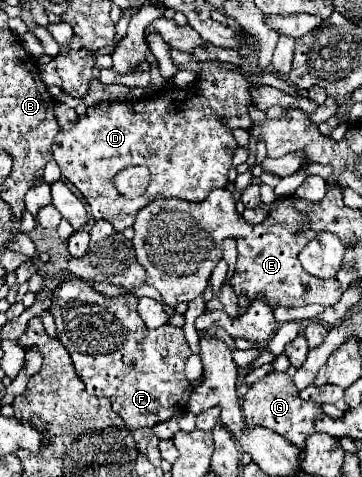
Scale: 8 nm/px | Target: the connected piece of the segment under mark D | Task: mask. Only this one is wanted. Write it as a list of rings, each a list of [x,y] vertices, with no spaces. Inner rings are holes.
[[[171,49],[171,59],[179,69],[193,71],[197,75],[195,83],[181,89],[181,87],[167,87],[157,89],[145,99],[123,99],[123,101],[103,101],[95,107],[89,107],[85,115],[69,131],[61,131],[59,137],[53,141],[53,159],[63,171],[63,177],[73,183],[79,193],[85,197],[91,213],[95,219],[107,219],[117,231],[125,231],[133,227],[133,221],[147,205],[157,197],[177,197],[185,201],[205,201],[211,189],[223,189],[227,185],[227,171],[231,167],[233,153],[237,149],[237,141],[233,137],[233,129],[251,129],[253,119],[249,117],[251,107],[251,83],[241,71],[233,71],[223,67],[217,61],[195,61],[189,53],[179,49]],[[219,115],[225,117],[225,125],[219,123]],[[131,165],[145,165],[151,171],[151,183],[147,191],[137,199],[121,197],[115,191],[113,177],[125,167]]]

